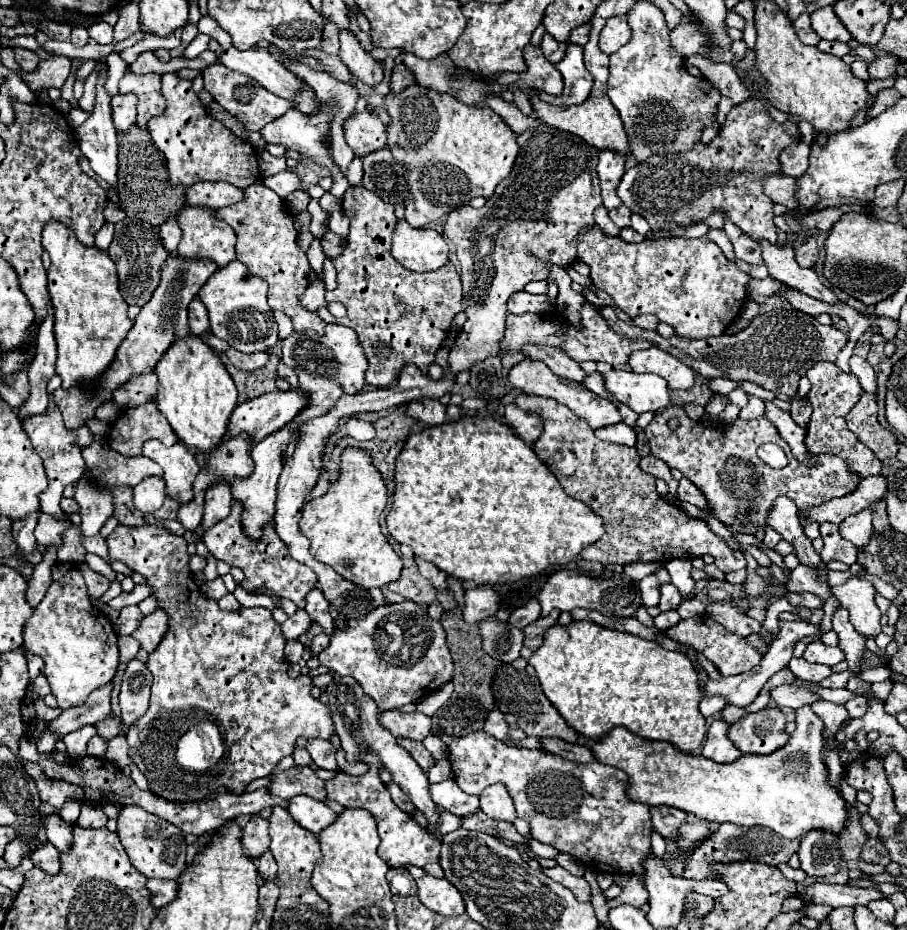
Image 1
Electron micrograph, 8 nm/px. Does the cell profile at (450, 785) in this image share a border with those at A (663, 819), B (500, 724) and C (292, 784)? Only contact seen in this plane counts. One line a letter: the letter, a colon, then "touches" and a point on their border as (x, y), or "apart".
A: apart
B: apart
C: apart

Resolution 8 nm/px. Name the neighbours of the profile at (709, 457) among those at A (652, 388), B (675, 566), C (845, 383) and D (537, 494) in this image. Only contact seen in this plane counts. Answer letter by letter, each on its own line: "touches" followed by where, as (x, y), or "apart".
A: touches (664, 408)
B: apart
C: touches (842, 459)
D: apart

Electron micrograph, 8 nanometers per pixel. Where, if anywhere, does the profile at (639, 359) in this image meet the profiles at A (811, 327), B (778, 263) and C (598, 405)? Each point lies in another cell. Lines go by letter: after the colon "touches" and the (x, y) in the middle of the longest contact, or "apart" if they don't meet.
A: touches (676, 357)
B: apart
C: apart

